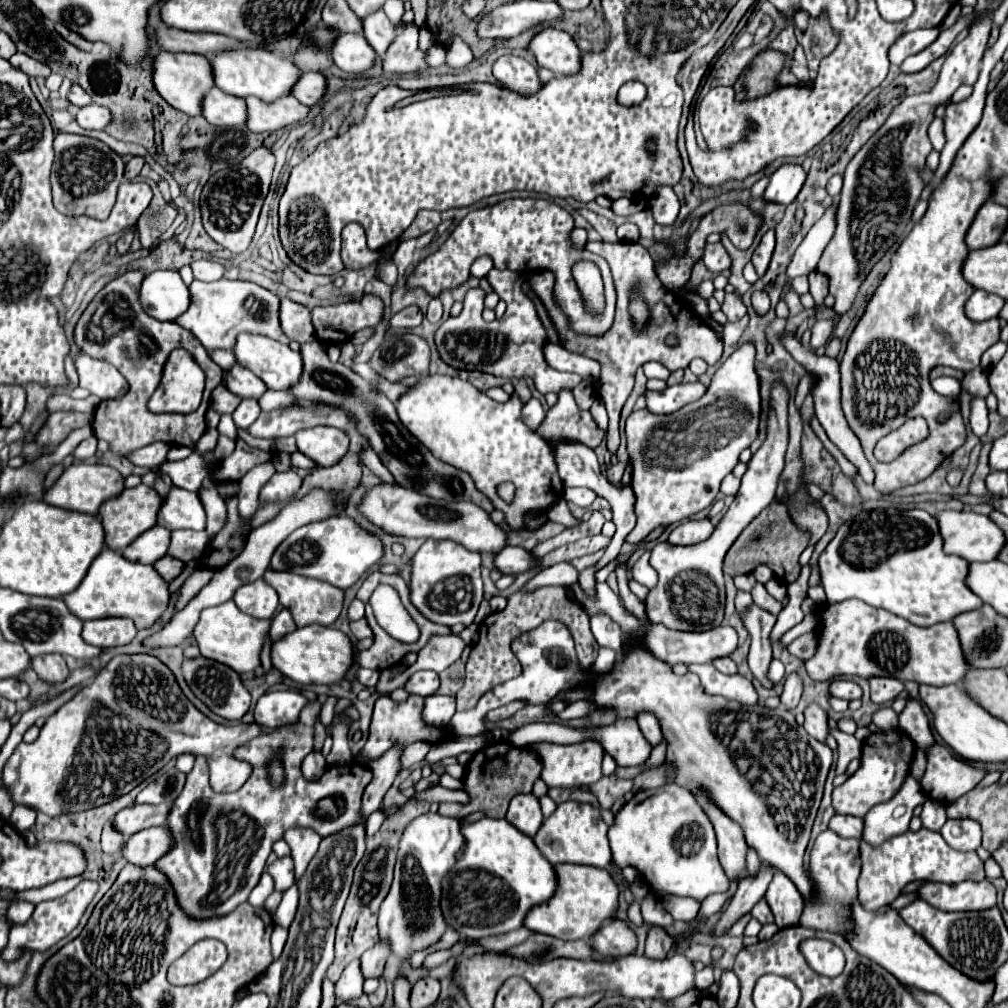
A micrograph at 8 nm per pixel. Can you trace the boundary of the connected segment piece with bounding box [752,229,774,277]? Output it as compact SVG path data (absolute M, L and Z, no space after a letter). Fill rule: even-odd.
M774 229L766 231L760 245L756 247L754 255L752 255L752 263L756 267L756 273L762 277L768 269L768 263L770 263L770 257L772 257L772 251L774 251Z

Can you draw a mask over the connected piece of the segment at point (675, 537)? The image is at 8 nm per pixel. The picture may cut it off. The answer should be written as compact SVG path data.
M708 519L700 521L686 521L670 531L668 541L672 545L696 545L706 541L714 533L714 525Z

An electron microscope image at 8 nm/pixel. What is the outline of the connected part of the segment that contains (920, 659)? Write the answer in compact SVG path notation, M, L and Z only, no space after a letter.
M846 599L840 603L824 603L816 609L820 623L818 623L818 647L816 653L806 661L806 673L814 681L830 681L840 675L858 675L864 679L872 677L894 677L900 681L916 681L926 685L960 685L962 675L970 667L966 667L966 661L962 659L962 649L958 647L958 635L954 631L952 621L936 623L932 627L918 627L908 623L906 619L884 611L870 607L858 599Z

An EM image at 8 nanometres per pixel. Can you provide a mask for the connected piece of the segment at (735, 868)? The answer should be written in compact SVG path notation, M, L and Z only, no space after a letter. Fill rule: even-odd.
M700 799L700 805L704 807L706 815L710 817L716 837L718 837L718 857L722 863L722 869L728 877L728 881L736 881L740 883L748 873L746 873L746 841L742 835L742 829L726 815L722 815L722 811L718 811L718 807L710 807L710 803L706 803L706 799Z

